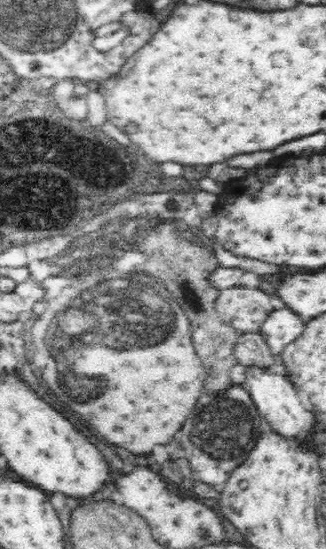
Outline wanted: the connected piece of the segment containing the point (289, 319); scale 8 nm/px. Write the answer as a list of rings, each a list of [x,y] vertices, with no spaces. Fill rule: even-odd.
[[[290,307],[274,309],[261,325],[259,333],[269,345],[274,355],[280,355],[287,344],[293,342],[305,328],[302,317],[299,318]]]

